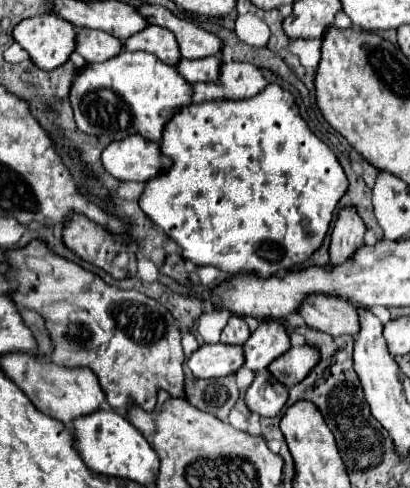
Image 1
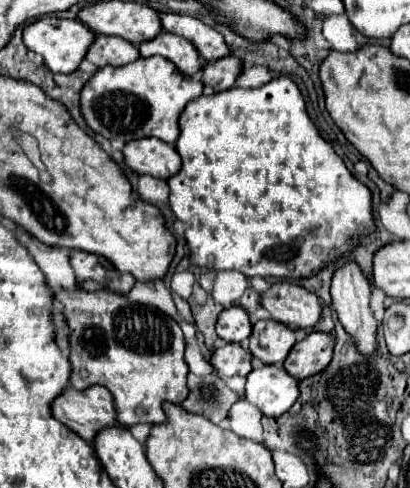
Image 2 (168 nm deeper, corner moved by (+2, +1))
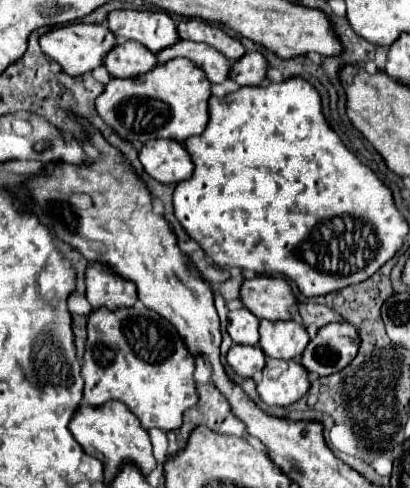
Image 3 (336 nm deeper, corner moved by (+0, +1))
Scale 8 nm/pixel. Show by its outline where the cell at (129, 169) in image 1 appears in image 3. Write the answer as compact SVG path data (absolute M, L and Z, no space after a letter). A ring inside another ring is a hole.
M149 140L139 150L145 172L161 184L177 184L193 174L193 162L183 144L175 140Z

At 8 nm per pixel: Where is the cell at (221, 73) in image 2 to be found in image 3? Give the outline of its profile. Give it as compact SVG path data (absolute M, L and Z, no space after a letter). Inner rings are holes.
M249 52L231 64L229 80L239 86L257 86L265 80L267 60L259 52Z

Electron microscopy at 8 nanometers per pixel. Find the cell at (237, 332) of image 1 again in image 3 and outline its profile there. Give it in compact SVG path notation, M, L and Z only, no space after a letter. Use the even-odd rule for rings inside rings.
M245 306L229 312L227 332L235 344L257 344L259 342L259 318Z

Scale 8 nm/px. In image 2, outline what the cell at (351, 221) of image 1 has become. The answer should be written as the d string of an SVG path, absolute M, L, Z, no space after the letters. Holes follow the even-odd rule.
M345 262L335 274L331 284L331 296L333 296L333 310L337 312L341 324L345 330L353 336L359 352L373 354L375 352L375 334L377 334L377 320L369 308L369 296L371 296L371 284L361 274L359 266L355 262Z

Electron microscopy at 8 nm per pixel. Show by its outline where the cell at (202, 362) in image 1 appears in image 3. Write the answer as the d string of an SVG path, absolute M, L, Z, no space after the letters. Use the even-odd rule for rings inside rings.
M235 344L227 352L227 364L245 378L255 376L265 366L265 354L259 346L241 346Z

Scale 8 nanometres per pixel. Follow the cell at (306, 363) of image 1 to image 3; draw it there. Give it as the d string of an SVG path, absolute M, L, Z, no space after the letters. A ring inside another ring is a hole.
M347 322L327 324L319 328L315 338L309 340L301 356L301 366L317 376L329 376L343 370L355 358L357 346L359 338L355 326Z

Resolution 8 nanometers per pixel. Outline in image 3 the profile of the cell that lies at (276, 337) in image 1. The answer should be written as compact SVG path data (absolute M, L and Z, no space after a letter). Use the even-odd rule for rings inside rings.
M261 320L259 326L259 346L271 358L291 360L301 354L309 342L309 334L305 332L303 324L295 320Z

